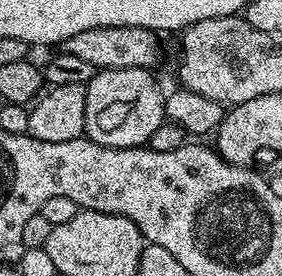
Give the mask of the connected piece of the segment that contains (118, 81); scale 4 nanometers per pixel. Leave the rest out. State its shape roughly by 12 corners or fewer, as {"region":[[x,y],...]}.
{"region":[[150,69],[100,70],[87,83],[85,134],[147,146],[164,122]]}

